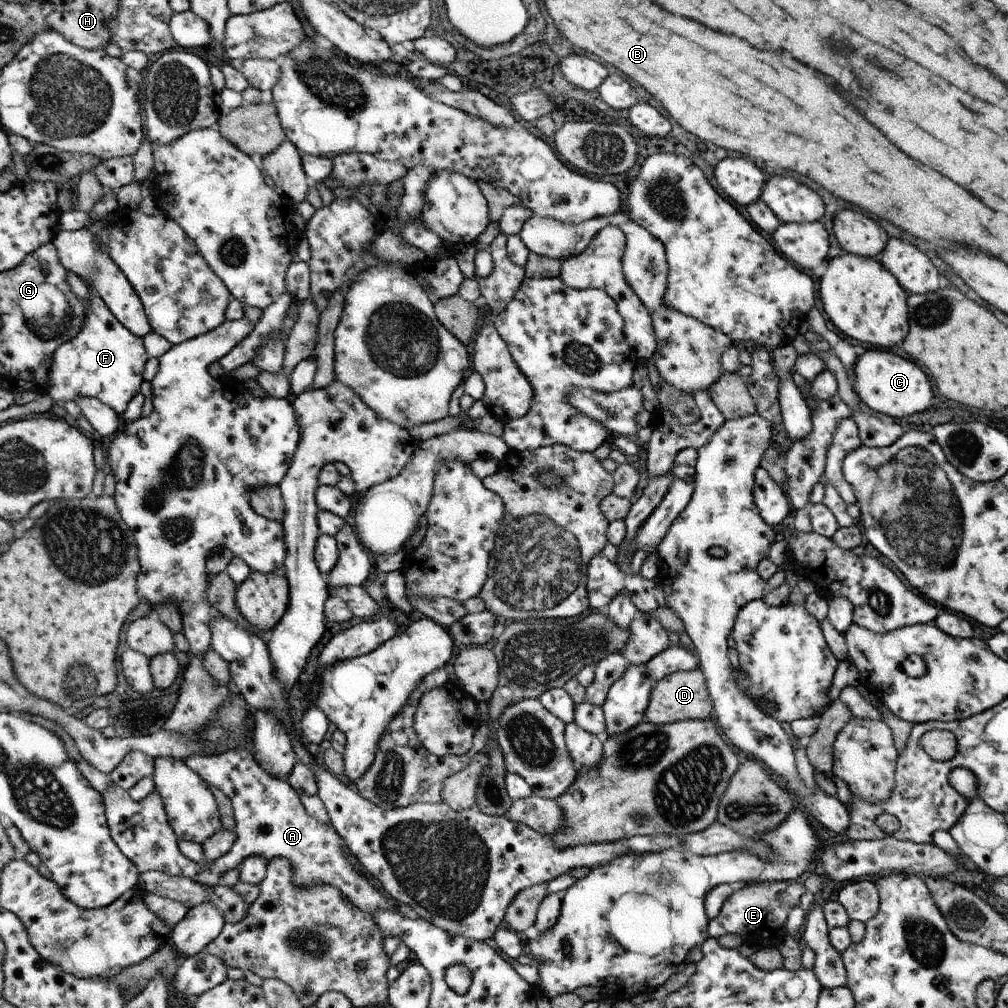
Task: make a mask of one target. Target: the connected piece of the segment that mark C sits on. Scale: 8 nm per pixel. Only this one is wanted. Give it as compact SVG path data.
M867 347L855 364L854 376L853 390L856 390L860 400L872 410L898 420L928 410L934 398L935 391L926 371L912 359L902 358L890 350Z

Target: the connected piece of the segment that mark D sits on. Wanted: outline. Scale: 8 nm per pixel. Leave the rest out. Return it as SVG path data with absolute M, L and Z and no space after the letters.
M694 668L694 670L678 670L655 682L651 688L645 715L650 723L662 725L680 720L704 720L713 717L713 708L704 673L700 668Z

